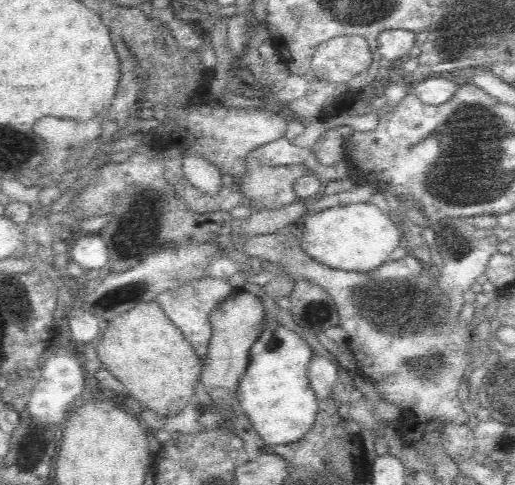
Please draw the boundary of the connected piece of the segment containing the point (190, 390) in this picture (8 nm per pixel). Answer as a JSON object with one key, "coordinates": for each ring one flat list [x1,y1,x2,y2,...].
{"coordinates":[[158,301,138,302,132,309,110,319,102,339,97,341,98,359,140,401,144,409,160,416,175,414,194,395,202,360,182,331,166,317]]}

